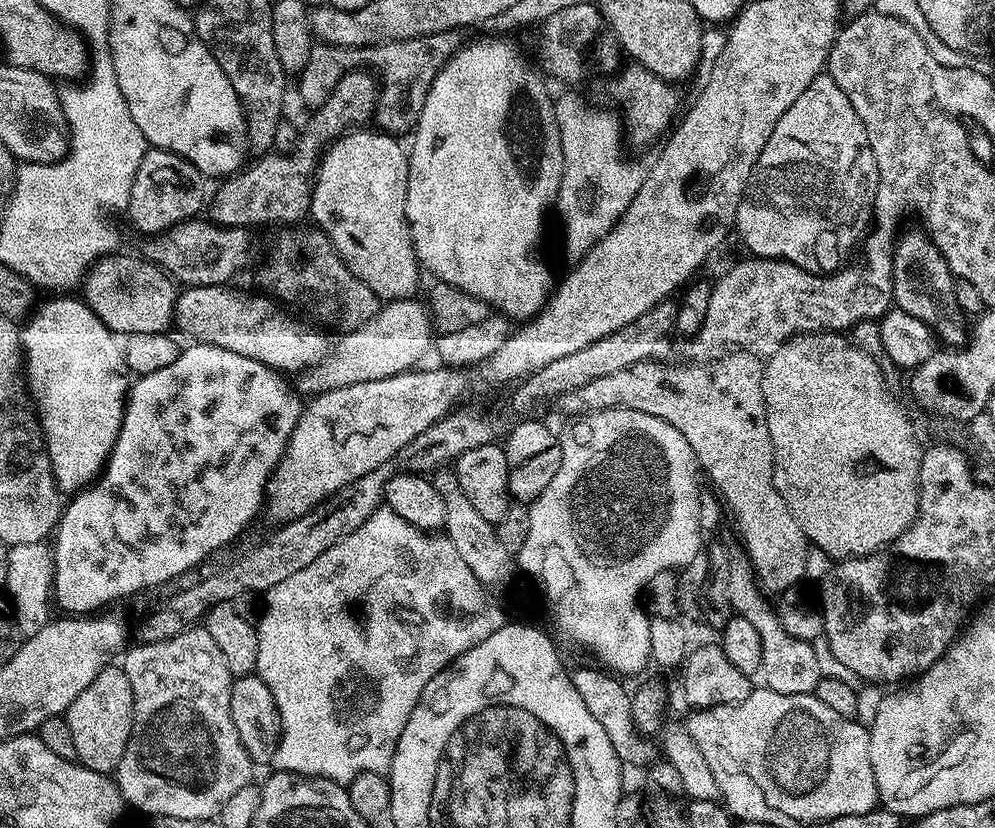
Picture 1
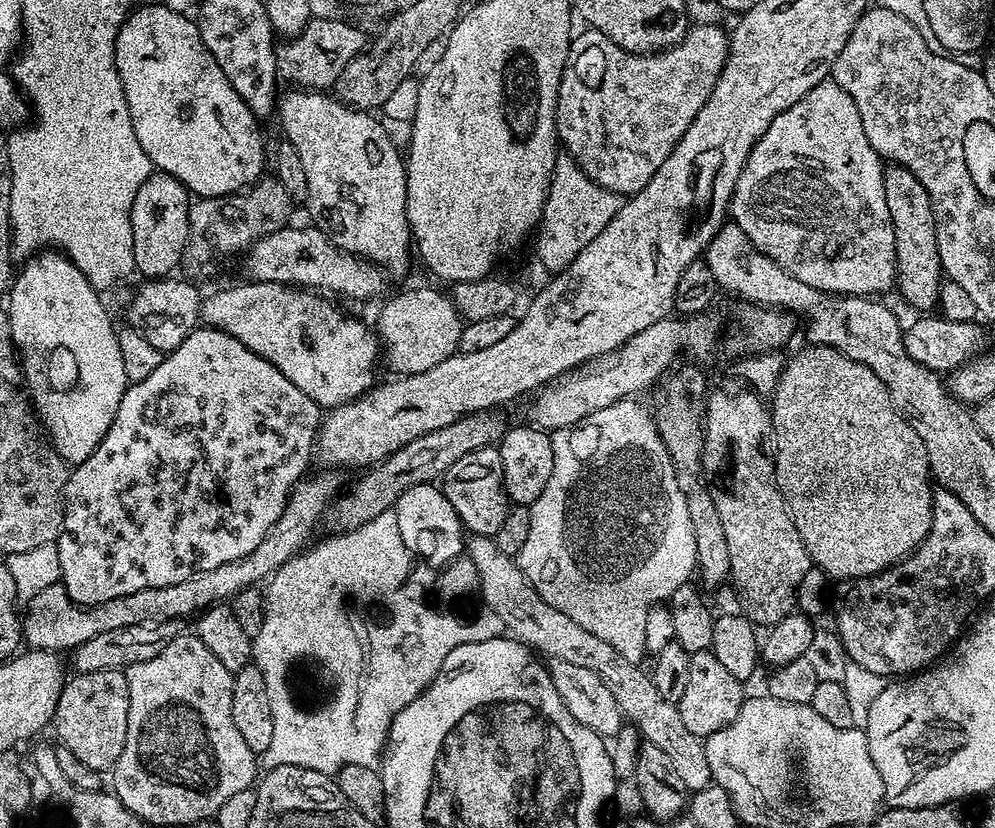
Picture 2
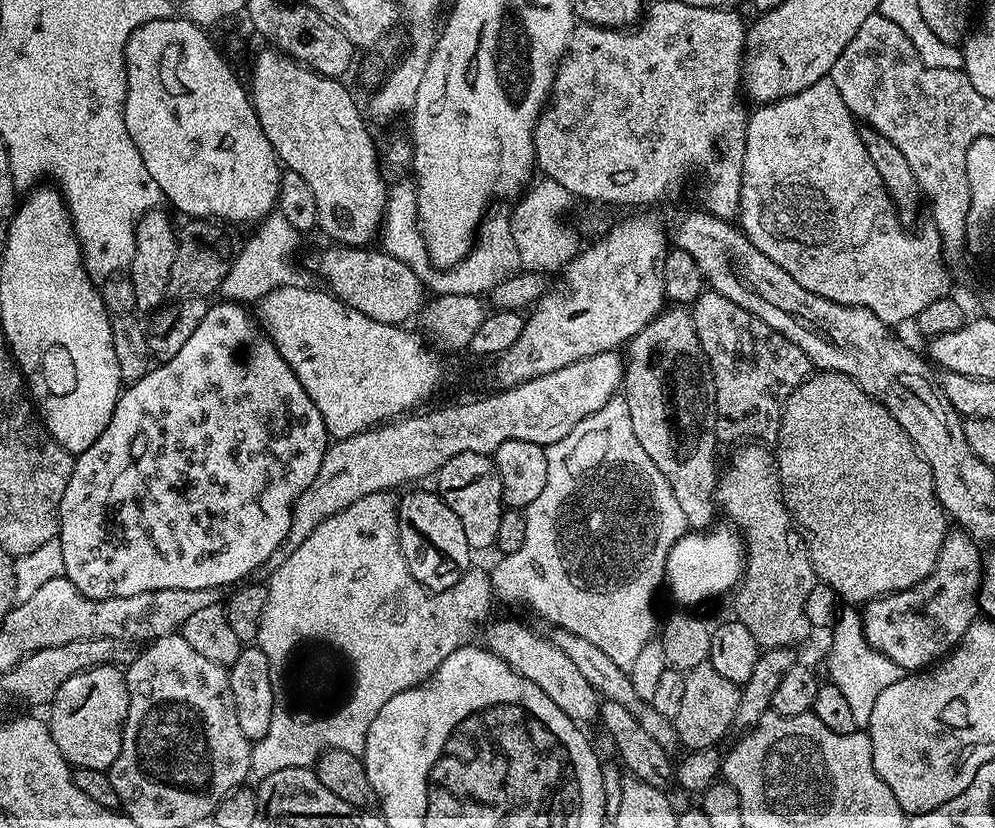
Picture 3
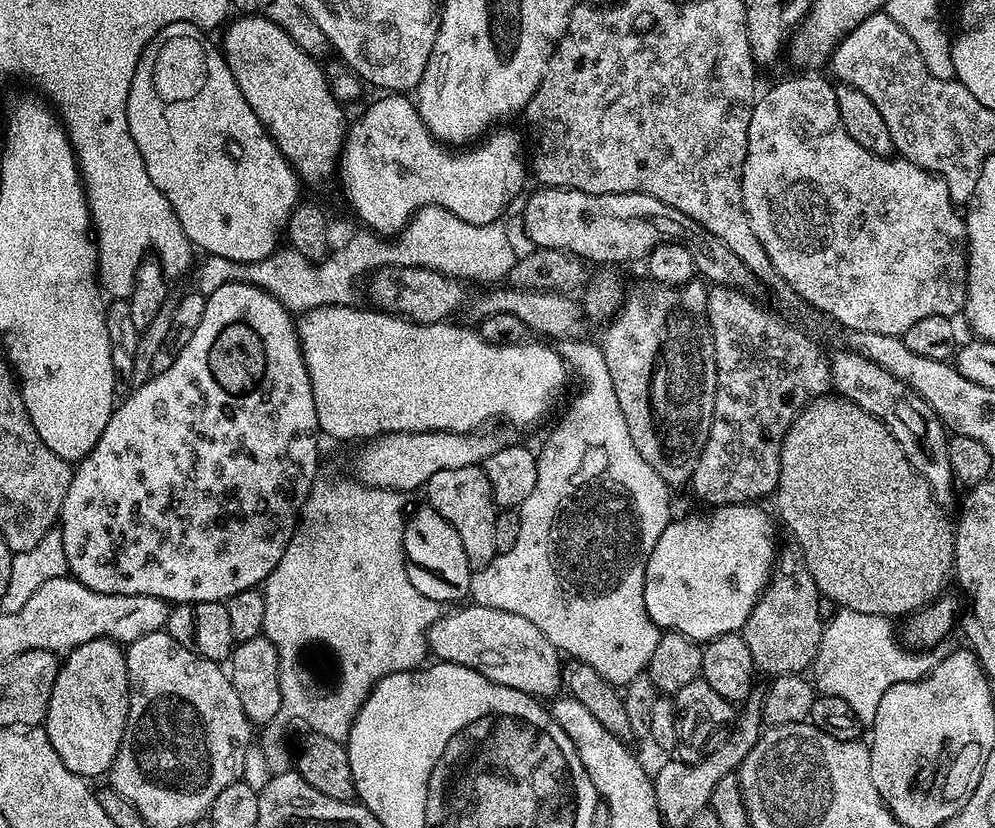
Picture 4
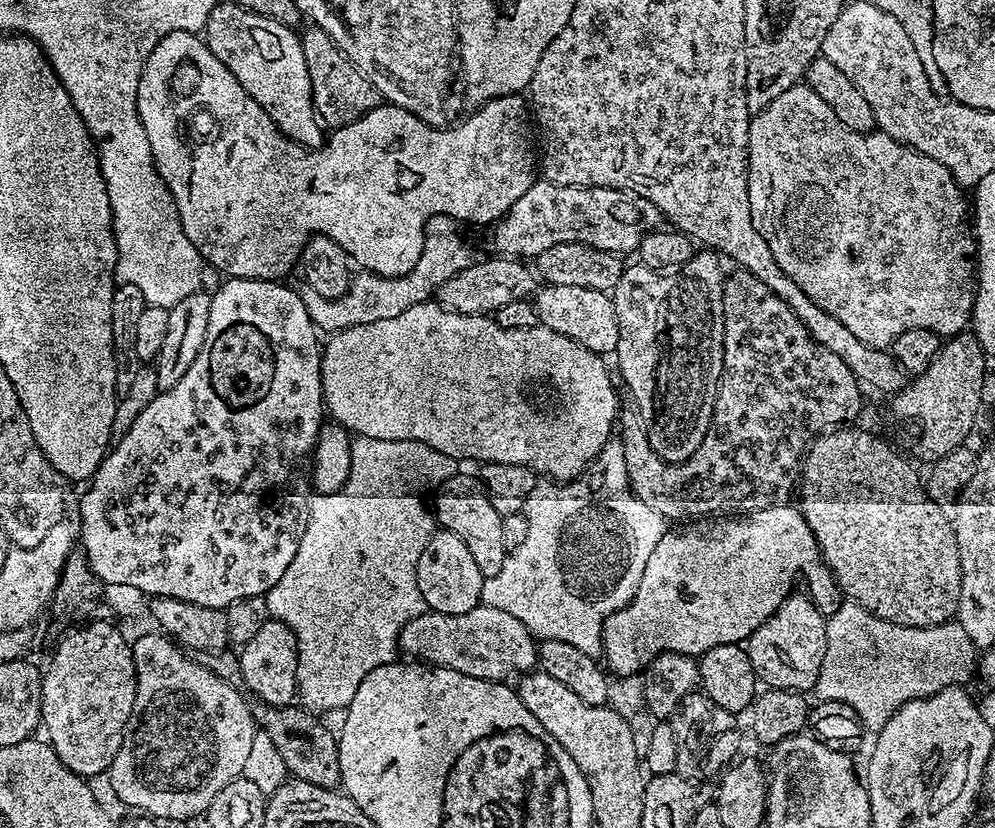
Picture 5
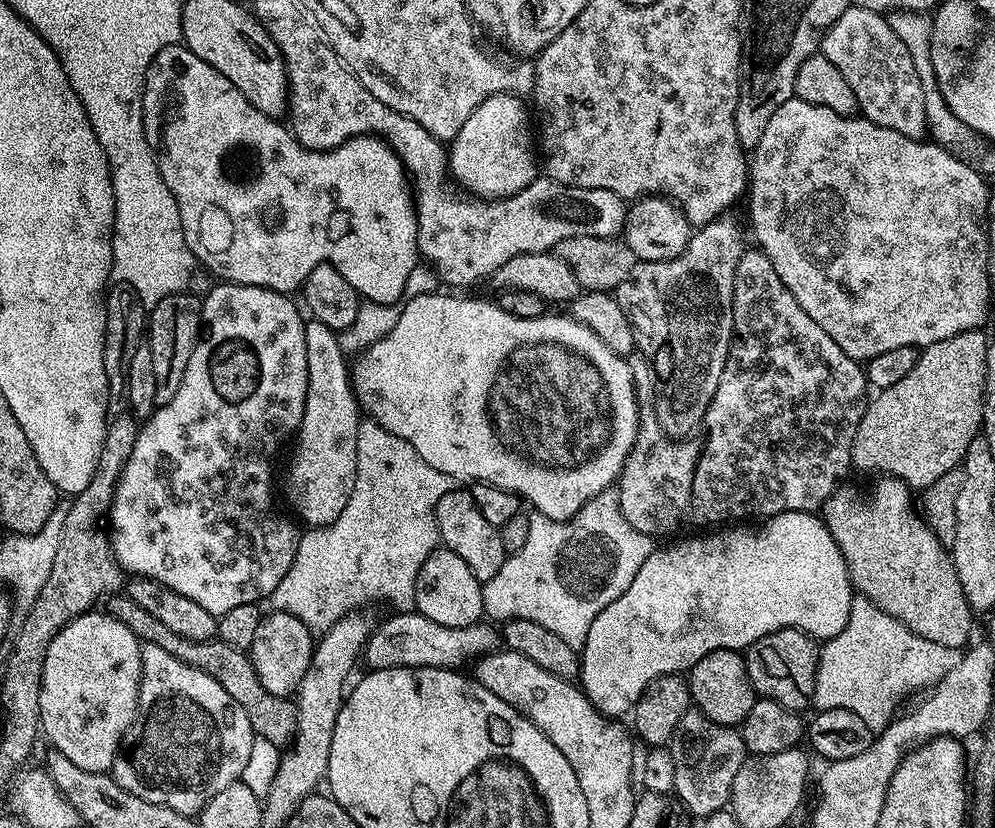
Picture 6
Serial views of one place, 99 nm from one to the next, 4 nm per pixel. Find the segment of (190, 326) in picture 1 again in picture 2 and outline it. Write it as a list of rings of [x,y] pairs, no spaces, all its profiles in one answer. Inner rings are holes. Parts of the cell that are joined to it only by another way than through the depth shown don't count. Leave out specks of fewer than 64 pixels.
[[[261,280],[255,281],[255,282],[243,282],[244,284],[236,284],[233,286],[233,288],[224,288],[221,290],[221,292],[216,292],[213,294],[213,296],[205,295],[203,297],[201,306],[200,306],[200,319],[203,321],[205,325],[209,328],[220,328],[222,331],[224,331],[226,334],[230,334],[234,338],[238,338],[238,342],[242,342],[242,346],[246,346],[250,350],[254,350],[254,354],[258,354],[262,358],[266,358],[266,362],[270,362],[270,366],[274,366],[278,370],[282,370],[282,374],[286,374],[286,378],[290,378],[290,382],[294,382],[294,386],[298,386],[298,390],[302,390],[302,394],[306,394],[308,397],[311,398],[311,400],[315,403],[320,405],[321,409],[324,410],[331,410],[334,408],[339,407],[340,405],[344,405],[346,403],[350,403],[352,400],[357,400],[358,397],[363,395],[364,392],[368,391],[370,388],[373,387],[377,383],[378,377],[376,377],[376,359],[379,361],[382,356],[382,349],[378,343],[378,337],[373,331],[371,327],[368,328],[366,325],[363,324],[360,320],[355,320],[352,316],[347,316],[344,312],[339,312],[338,309],[335,308],[334,305],[331,304],[331,299],[325,298],[323,295],[317,294],[315,291],[312,290],[305,290],[299,286],[289,286],[286,284],[275,284],[274,282],[262,282]]]

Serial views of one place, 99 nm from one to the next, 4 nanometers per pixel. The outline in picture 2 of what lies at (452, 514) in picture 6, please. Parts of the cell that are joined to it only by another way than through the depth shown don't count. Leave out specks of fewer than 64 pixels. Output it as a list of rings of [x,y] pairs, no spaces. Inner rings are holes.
[[[499,447],[476,448],[466,454],[466,458],[458,458],[458,462],[444,472],[442,487],[450,506],[454,506],[461,524],[471,535],[495,537],[510,507],[504,489]]]

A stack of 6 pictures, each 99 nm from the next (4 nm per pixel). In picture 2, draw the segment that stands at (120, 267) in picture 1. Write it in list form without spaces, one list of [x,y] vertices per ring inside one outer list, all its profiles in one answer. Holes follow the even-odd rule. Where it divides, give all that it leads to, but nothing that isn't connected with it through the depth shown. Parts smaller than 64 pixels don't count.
[[[161,278],[159,280],[145,279],[144,285],[136,292],[132,305],[128,308],[127,323],[136,328],[150,342],[150,346],[158,346],[165,354],[182,346],[191,332],[195,332],[201,323],[200,306],[202,292],[195,288],[188,278]]]

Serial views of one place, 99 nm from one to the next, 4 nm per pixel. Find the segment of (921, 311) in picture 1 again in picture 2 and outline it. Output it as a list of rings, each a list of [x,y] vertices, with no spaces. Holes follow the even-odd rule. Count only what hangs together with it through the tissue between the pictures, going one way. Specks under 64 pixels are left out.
[[[884,164],[884,189],[886,190],[886,207],[890,210],[890,222],[894,226],[896,239],[896,282],[904,300],[912,308],[932,310],[937,307],[936,299],[942,283],[942,269],[938,242],[936,241],[936,219],[926,186],[906,170],[906,166]]]

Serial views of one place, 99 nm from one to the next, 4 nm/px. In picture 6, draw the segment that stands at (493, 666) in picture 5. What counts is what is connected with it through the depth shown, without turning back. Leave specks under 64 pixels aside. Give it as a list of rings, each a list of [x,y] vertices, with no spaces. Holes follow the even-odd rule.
[[[400,610],[389,620],[381,619],[373,628],[368,640],[364,644],[362,653],[363,663],[368,663],[369,669],[378,668],[450,668],[453,670],[461,667],[467,656],[479,658],[488,652],[495,652],[498,648],[498,632],[491,628],[491,623],[477,622],[470,626],[438,626],[438,622],[430,622],[422,613],[415,610]]]

